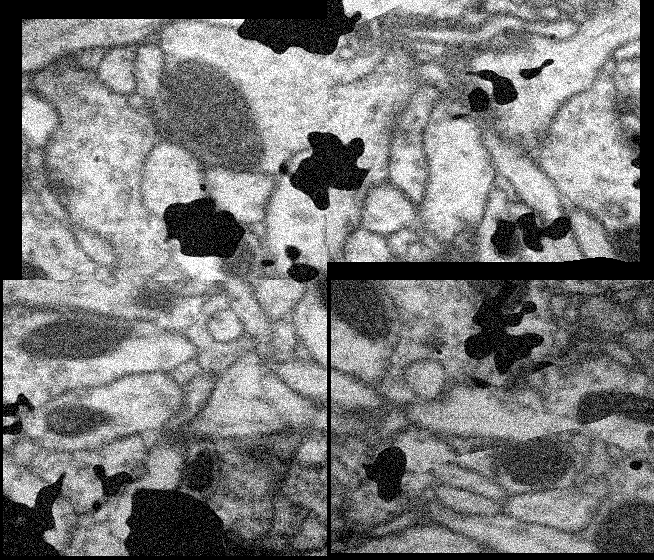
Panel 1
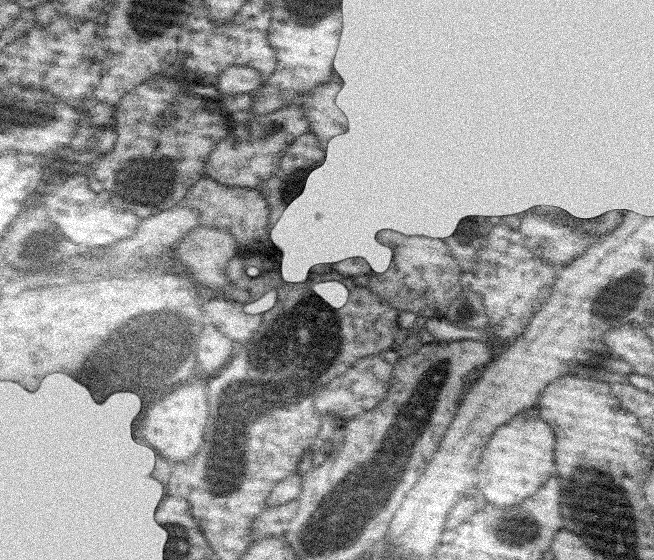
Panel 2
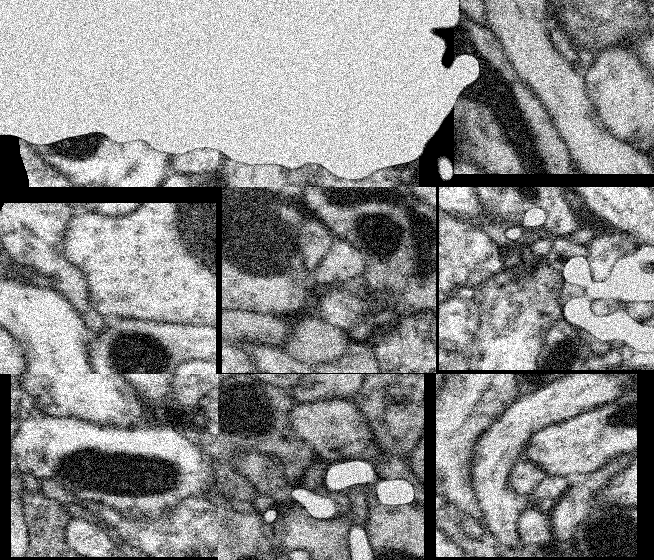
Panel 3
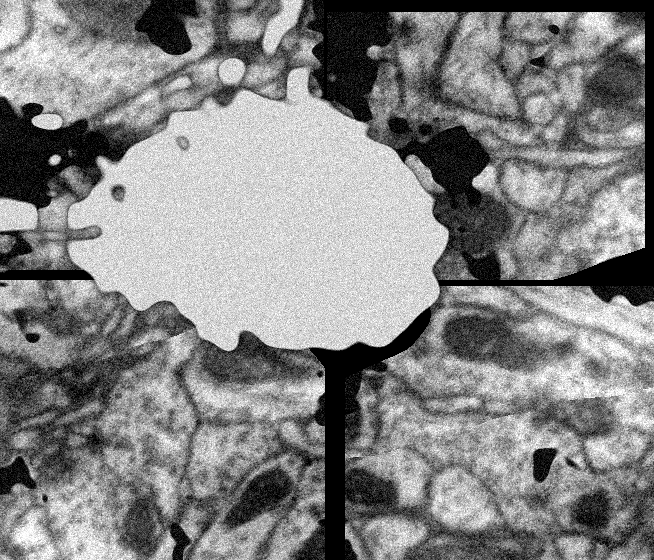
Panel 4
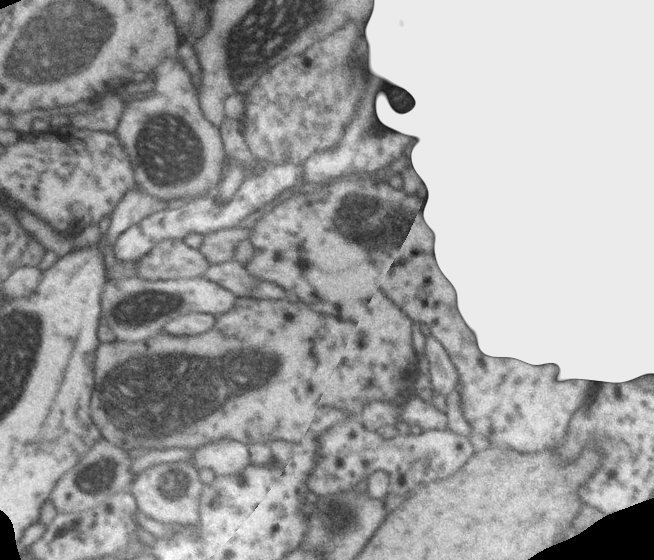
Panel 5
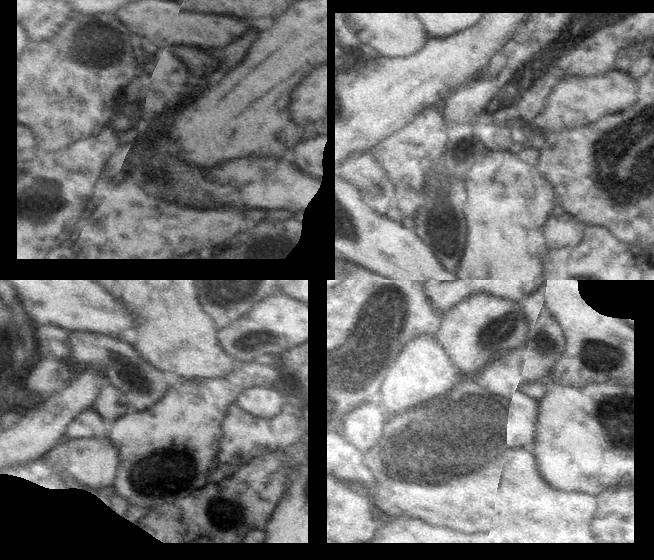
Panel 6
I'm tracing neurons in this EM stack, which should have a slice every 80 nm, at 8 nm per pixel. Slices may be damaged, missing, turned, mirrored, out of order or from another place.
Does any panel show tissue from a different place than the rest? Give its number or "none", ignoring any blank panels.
5

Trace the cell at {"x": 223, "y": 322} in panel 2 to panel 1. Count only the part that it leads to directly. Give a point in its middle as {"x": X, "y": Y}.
{"x": 116, "y": 69}

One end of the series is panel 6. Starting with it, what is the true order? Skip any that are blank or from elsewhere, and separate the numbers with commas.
6, 2, 3, 4, 1

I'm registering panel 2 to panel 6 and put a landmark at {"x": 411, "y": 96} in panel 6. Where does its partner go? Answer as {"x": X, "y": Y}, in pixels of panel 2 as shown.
{"x": 533, "y": 344}

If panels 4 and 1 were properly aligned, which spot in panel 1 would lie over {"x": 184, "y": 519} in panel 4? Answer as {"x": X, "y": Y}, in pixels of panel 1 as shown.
{"x": 158, "y": 453}

